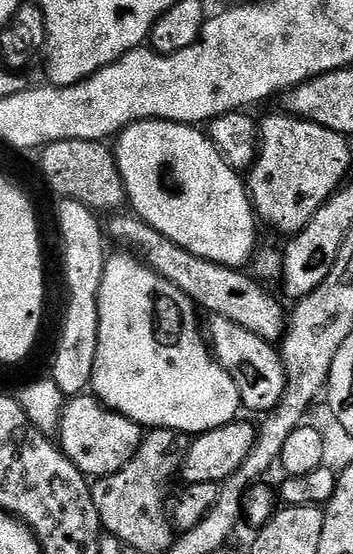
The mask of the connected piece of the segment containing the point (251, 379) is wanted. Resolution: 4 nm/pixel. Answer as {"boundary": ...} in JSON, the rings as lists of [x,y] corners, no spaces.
{"boundary":[[[213,317],[212,323],[209,324],[208,330],[206,326],[206,342],[210,347],[212,356],[216,363],[223,368],[225,372],[234,380],[234,384],[240,390],[240,401],[243,409],[260,410],[259,412],[267,412],[276,407],[282,392],[284,391],[284,369],[280,360],[277,347],[273,343],[262,340],[256,334],[246,332],[246,328],[242,328],[238,324],[234,324],[234,320],[226,320],[225,318]]]}

